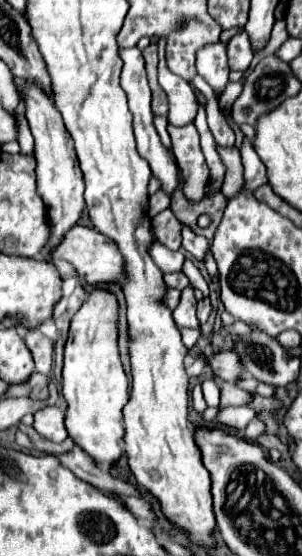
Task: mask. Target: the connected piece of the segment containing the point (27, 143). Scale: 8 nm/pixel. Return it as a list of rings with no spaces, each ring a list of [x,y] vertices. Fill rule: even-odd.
[[[19,94],[19,104],[17,106],[19,134],[17,134],[17,142],[21,146],[21,154],[33,156],[33,136],[29,126],[27,126],[27,119],[25,118],[25,102],[23,96]]]

